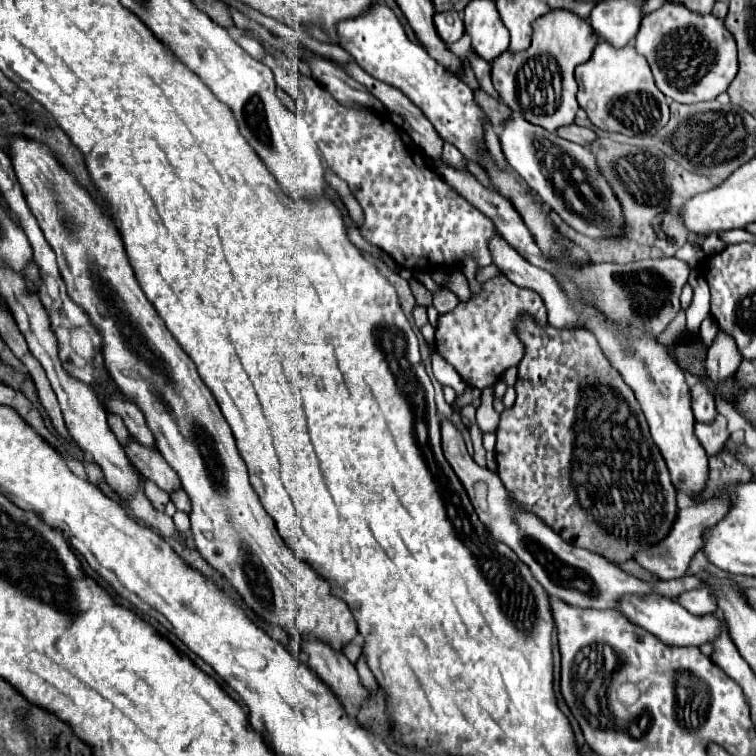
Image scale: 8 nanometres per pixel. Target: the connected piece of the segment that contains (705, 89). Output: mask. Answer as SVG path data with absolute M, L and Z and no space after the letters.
M665 3L641 19L635 49L647 59L659 91L677 103L711 101L727 91L737 75L737 47L723 21L713 15L693 15L679 3Z

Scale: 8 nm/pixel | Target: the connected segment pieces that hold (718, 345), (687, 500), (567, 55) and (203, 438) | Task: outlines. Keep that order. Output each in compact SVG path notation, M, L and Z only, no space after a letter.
M719 331L715 343L707 349L705 355L705 381L709 387L717 387L717 383L729 379L741 363L741 355L737 355L737 347L729 335Z
M677 491L677 521L675 521L671 533L659 543L659 555L655 555L657 549L651 547L645 553L637 553L635 561L641 567L645 567L651 573L655 573L663 581L685 577L693 555L703 549L703 535L705 535L707 527L717 525L717 521L721 521L725 517L725 513L729 511L729 505L731 505L729 503L729 495L721 495L721 499L719 497L713 497L713 499L707 499L703 503L698 503L690 497L687 497L687 495Z
M549 11L549 15L537 19L533 41L527 51L521 55L505 51L493 61L493 85L511 111L523 115L529 123L555 133L575 119L579 105L575 99L577 83L573 71L591 57L595 45L597 35L593 35L593 29L585 19L579 19L569 11Z
M15 137L9 141L9 145L11 163L21 183L25 201L35 215L45 239L57 255L57 265L67 285L69 297L87 311L91 323L101 331L105 343L105 365L109 367L113 381L121 391L125 391L125 395L135 401L135 405L147 417L159 453L179 475L181 485L191 499L191 533L197 551L213 569L221 573L223 579L231 583L231 587L241 595L245 605L253 609L259 619L283 629L293 639L321 639L323 643L333 647L333 651L341 651L357 637L357 625L349 607L333 597L329 593L329 583L323 581L323 577L317 575L307 563L299 561L279 537L273 519L261 507L261 501L257 499L257 493L249 483L247 467L237 451L231 427L221 415L215 397L201 381L195 363L189 359L189 355L181 351L179 343L173 339L163 319L157 315L155 307L147 301L127 261L123 241L115 225L107 217L103 217L91 195L85 189L77 187L77 183L73 183L73 177L65 175L65 171L61 171L61 167L53 163L53 157L43 143L29 143L29 139Z

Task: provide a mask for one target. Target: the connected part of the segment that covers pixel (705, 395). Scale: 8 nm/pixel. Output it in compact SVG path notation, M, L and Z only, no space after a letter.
M697 381L695 385L689 387L691 391L691 409L695 415L695 421L699 423L709 423L715 419L717 411L715 411L715 399L713 393L709 391L709 387L701 381Z

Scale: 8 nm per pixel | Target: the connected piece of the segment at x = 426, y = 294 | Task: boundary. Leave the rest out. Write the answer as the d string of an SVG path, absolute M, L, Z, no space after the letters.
M411 281L411 291L413 291L413 297L415 297L417 305L429 307L429 305L433 303L433 295L431 295L431 291L425 289L423 283L419 283L419 281Z

